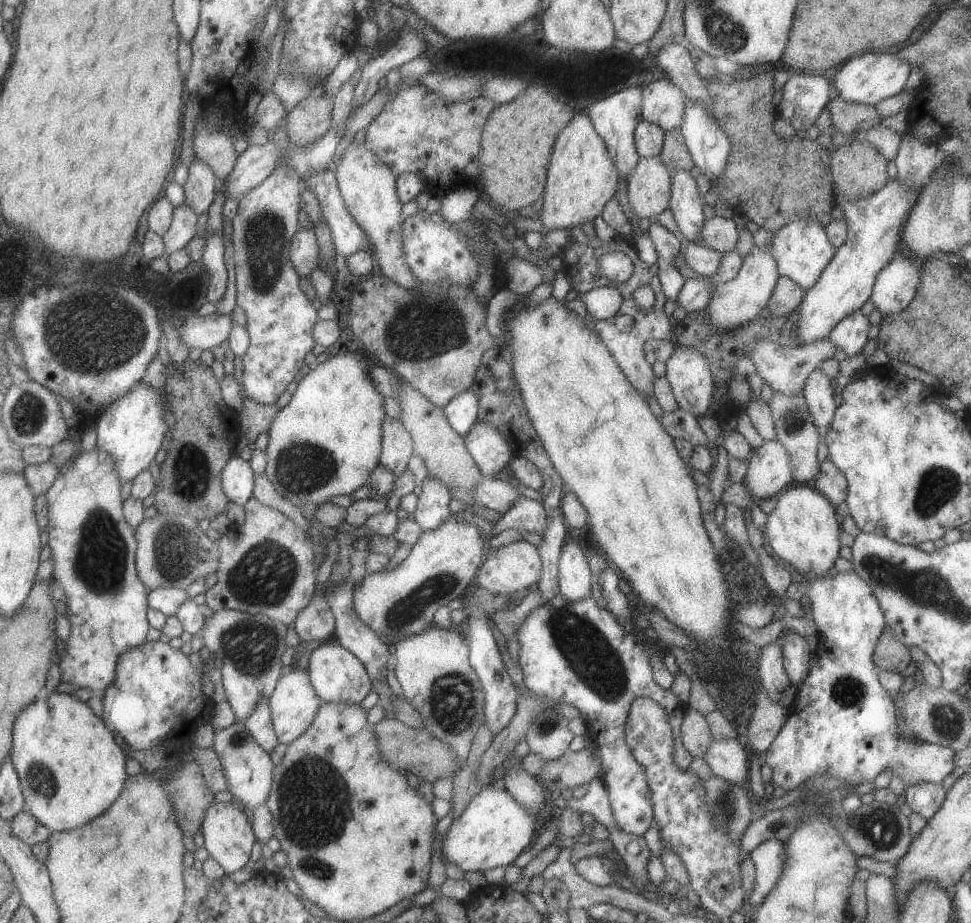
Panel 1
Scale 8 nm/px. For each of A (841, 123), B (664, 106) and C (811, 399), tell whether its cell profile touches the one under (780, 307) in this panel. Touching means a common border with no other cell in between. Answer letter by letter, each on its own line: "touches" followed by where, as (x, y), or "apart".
A: apart
B: apart
C: apart

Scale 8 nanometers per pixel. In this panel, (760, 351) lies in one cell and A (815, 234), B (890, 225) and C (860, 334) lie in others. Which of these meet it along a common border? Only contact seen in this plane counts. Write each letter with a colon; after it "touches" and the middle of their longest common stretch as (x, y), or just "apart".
A: apart
B: touches (813, 340)
C: touches (831, 342)

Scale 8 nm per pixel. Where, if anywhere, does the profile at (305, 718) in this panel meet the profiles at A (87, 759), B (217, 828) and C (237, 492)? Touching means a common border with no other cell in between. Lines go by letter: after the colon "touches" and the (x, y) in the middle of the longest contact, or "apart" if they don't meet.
A: apart
B: apart
C: apart

